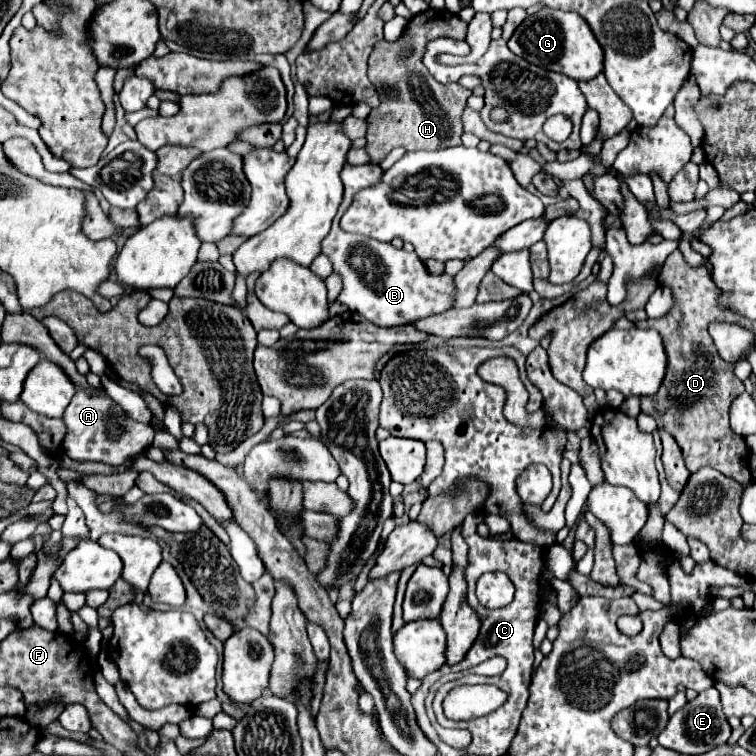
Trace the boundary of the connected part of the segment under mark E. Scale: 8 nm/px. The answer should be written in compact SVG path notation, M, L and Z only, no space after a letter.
M715 688L703 690L697 694L695 700L687 702L681 710L677 710L671 718L665 730L659 734L659 744L663 748L669 748L679 754L703 754L709 752L711 748L725 744L729 738L729 722L721 710L721 700L719 692Z

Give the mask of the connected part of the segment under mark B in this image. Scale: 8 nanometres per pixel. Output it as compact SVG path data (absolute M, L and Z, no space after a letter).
M345 164L343 166L341 182L345 186L345 196L343 196L339 212L333 220L331 232L323 240L323 254L327 254L331 258L335 272L341 274L341 278L343 278L343 290L337 300L341 304L345 304L349 310L365 316L369 322L373 322L381 328L393 328L393 326L413 324L421 318L441 314L449 308L453 308L457 288L455 288L453 276L429 274L415 252L407 254L405 250L397 250L391 244L383 244L379 240L349 234L339 228L339 220L341 220L343 212L349 208L355 192L377 184L381 180L381 176L383 176L383 170L377 164L367 164L367 166Z

